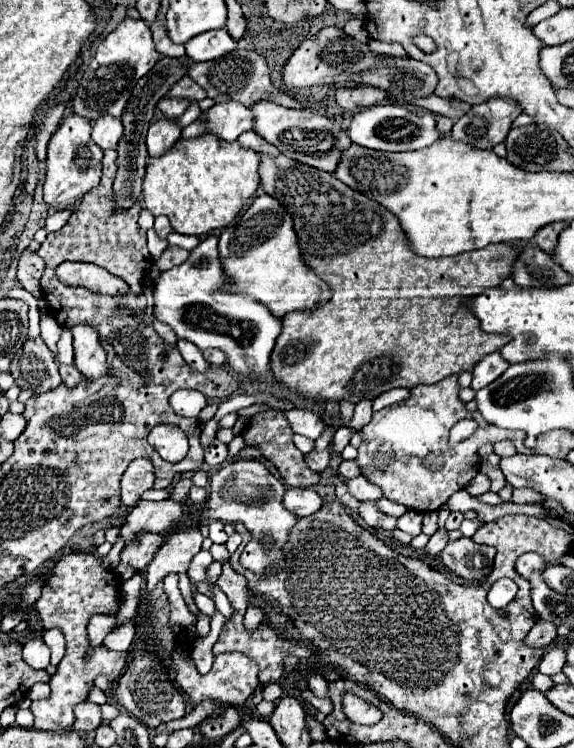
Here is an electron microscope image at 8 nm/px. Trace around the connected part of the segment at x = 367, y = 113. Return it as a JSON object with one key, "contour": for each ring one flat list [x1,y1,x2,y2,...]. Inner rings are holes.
{"contour":[[388,102,358,112,352,118,348,136,352,138,354,144,360,144,364,148,384,150,384,152,406,152,406,150,420,150,434,144,440,138,440,132,436,130,436,116,432,112,420,114,410,110,406,104]]}

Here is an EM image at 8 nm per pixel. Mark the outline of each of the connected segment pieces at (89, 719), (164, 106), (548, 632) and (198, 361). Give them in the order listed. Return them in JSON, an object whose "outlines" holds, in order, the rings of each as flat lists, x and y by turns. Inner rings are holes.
{"outlines":[[[84,700,74,708,75,722,72,726,78,732,90,732,96,730,102,724,102,712,98,704,92,704,90,700]],[[162,98,158,102,158,110,170,118,180,118,188,106,190,106,190,100,186,98]],[[538,620,526,636,526,646,546,648,556,638,556,624,550,620]],[[178,338,176,348,178,348,178,350,180,350,180,354,184,356,184,360,186,360,190,366,194,366,196,370,204,372,204,370,208,368,208,362,204,360,202,352,200,352,200,350,198,350,194,344,190,344,188,340,180,340,180,338]]]}

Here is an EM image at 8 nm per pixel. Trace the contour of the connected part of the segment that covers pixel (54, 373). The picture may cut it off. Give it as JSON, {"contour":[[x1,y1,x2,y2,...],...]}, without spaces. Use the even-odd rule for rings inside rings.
{"contour":[[42,338,28,340,22,346,22,354,12,358,10,374,20,388,34,392,54,390,62,382,54,354,48,350]]}

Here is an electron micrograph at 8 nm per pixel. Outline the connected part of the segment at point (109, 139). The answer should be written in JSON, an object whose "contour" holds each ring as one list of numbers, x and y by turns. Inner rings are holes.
{"contour":[[100,116,98,120,94,120,94,128,92,128,92,140,102,148,116,148,118,140,122,138,122,124,118,118,114,116]]}

